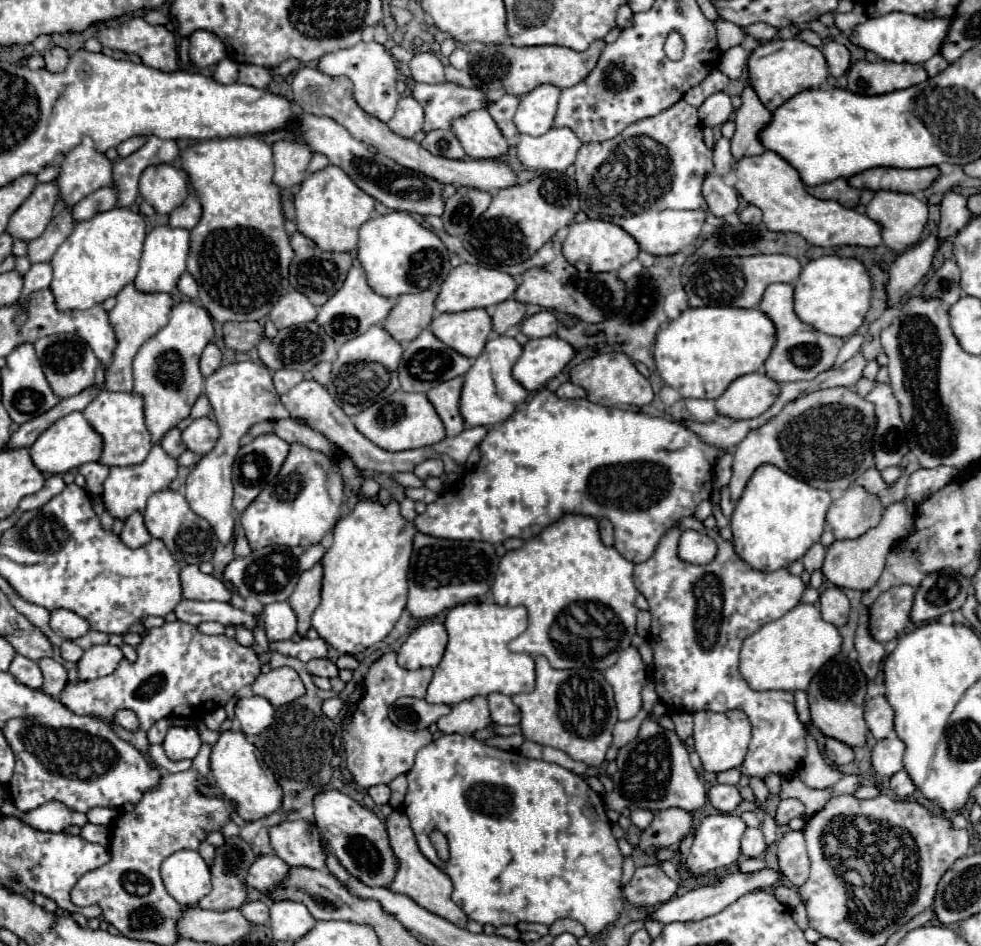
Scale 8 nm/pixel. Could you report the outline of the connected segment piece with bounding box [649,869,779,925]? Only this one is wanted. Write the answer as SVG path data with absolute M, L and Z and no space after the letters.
M761 869L757 873L729 873L725 877L721 877L717 881L717 885L703 885L703 887L697 887L697 889L691 889L687 891L685 895L679 895L679 897L673 897L671 901L665 901L661 903L651 915L649 919L653 921L659 921L663 925L667 923L673 923L673 921L701 921L705 917L711 917L719 911L723 911L727 905L731 905L733 901L737 901L741 895L749 893L749 891L755 891L755 889L769 889L773 887L773 883L779 879L779 873L777 871L771 871L771 869Z

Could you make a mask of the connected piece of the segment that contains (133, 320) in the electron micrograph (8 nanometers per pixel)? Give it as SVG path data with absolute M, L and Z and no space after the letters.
M127 285L117 295L117 305L109 313L109 323L113 325L115 337L117 337L117 349L113 351L113 361L105 365L105 391L131 391L133 389L133 377L131 377L131 361L137 353L137 349L153 337L159 329L163 329L169 321L169 313L173 307L173 299L165 293L149 295L139 293L133 285Z

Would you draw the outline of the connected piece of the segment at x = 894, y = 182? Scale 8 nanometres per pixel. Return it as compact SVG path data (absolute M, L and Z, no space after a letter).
M875 167L865 173L853 175L849 185L855 189L869 189L869 191L897 191L897 193L917 193L927 189L935 177L939 175L937 167L921 167L921 169L889 169L889 167Z

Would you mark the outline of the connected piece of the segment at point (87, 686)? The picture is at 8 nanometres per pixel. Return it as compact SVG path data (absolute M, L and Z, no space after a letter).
M175 621L175 623L165 623L163 627L153 627L147 629L141 635L141 643L135 647L137 651L137 661L129 663L127 659L121 659L119 667L101 679L95 681L69 681L65 689L61 691L61 703L71 709L77 715L95 715L105 721L111 721L115 711L121 707L129 707L137 713L139 717L139 731L129 733L127 739L149 759L149 741L147 741L147 731L149 727L163 719L163 717L185 717L185 719L201 719L205 713L225 705L241 687L251 685L255 677L261 673L261 663L257 659L257 653L251 647L239 645L235 639L227 639L225 635L203 635L197 631L195 625Z

